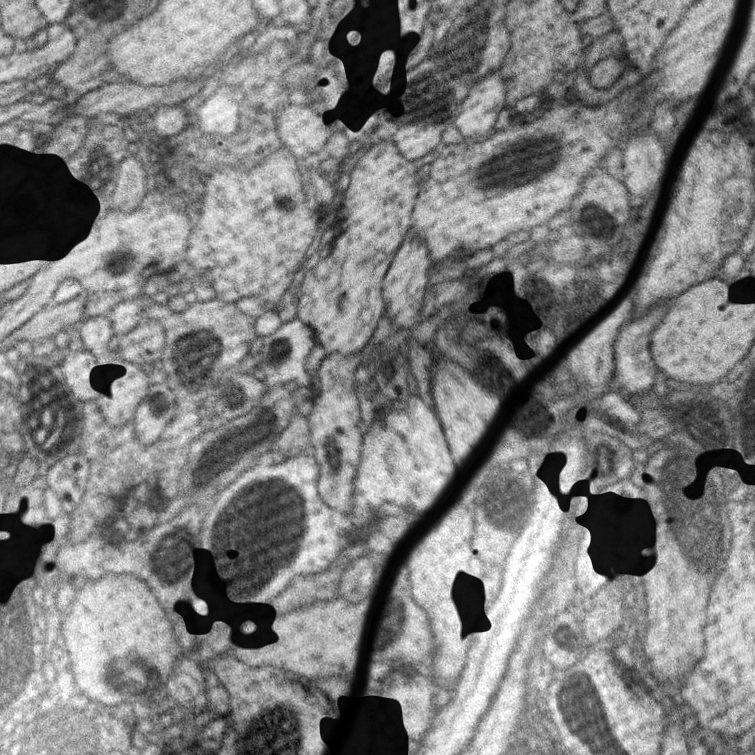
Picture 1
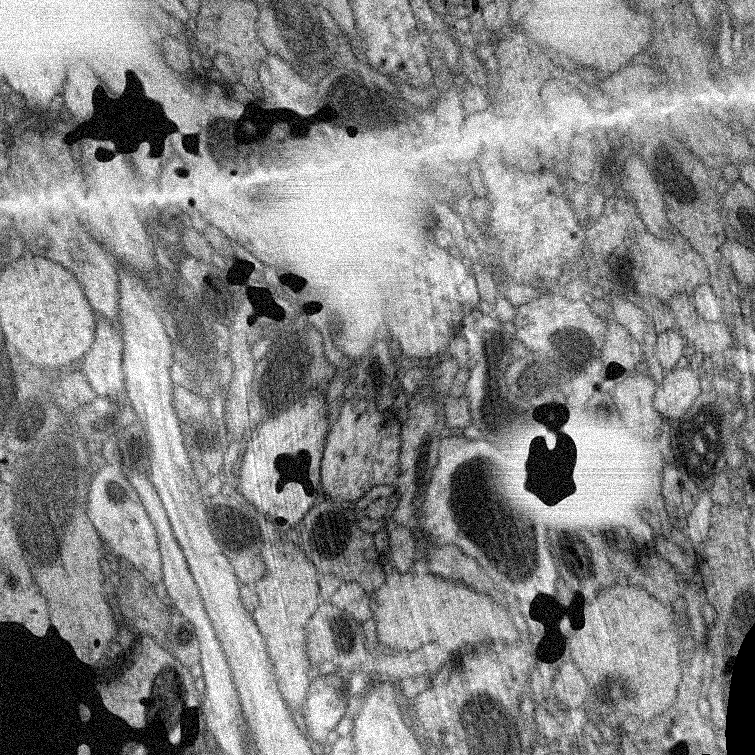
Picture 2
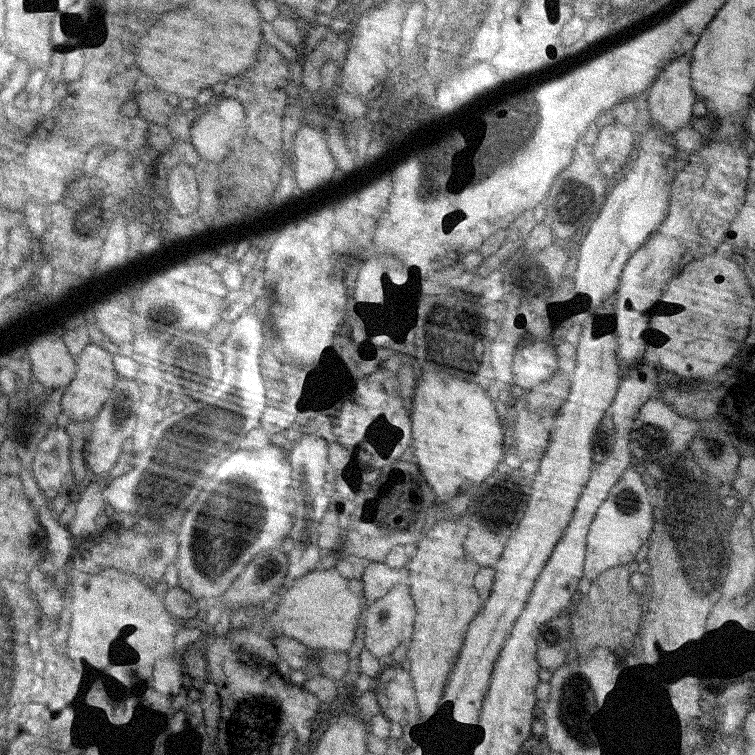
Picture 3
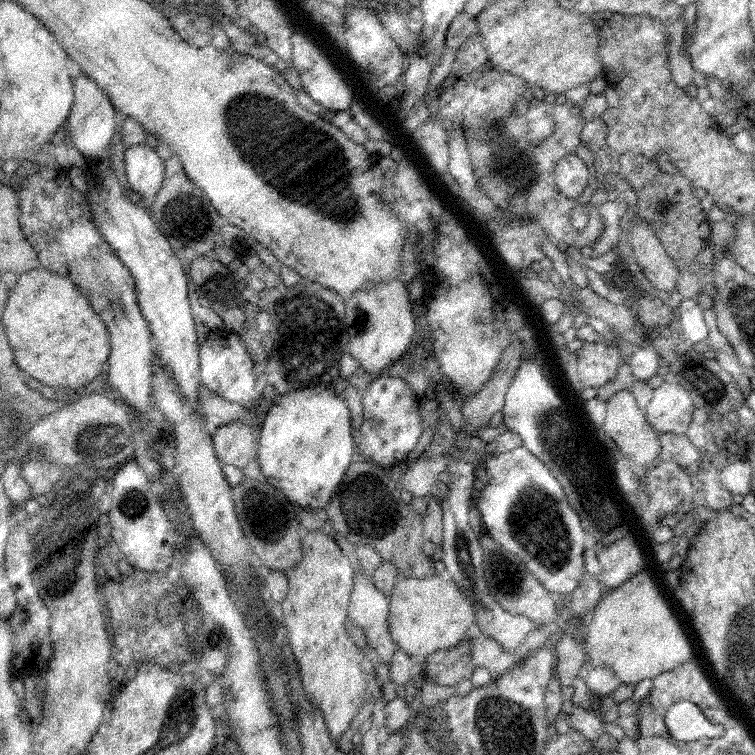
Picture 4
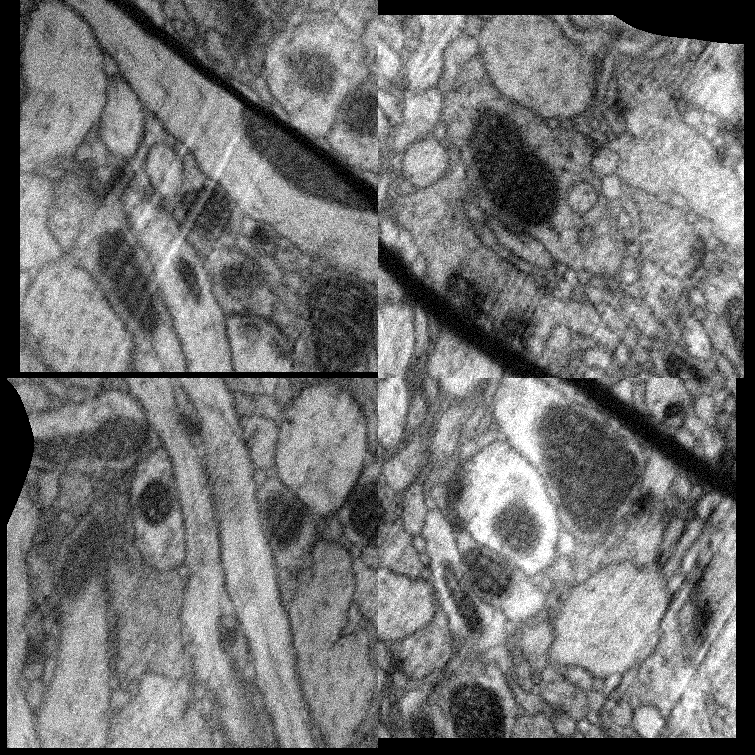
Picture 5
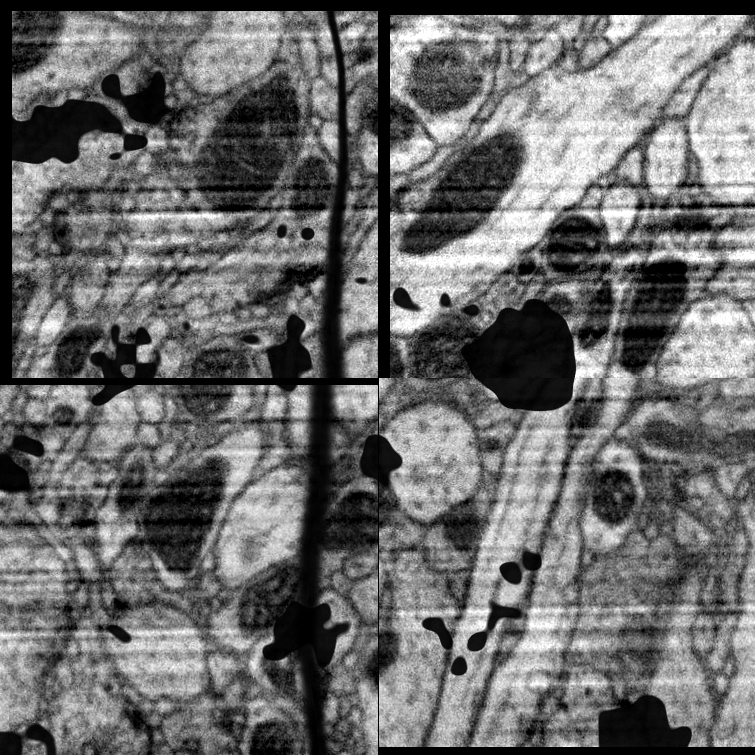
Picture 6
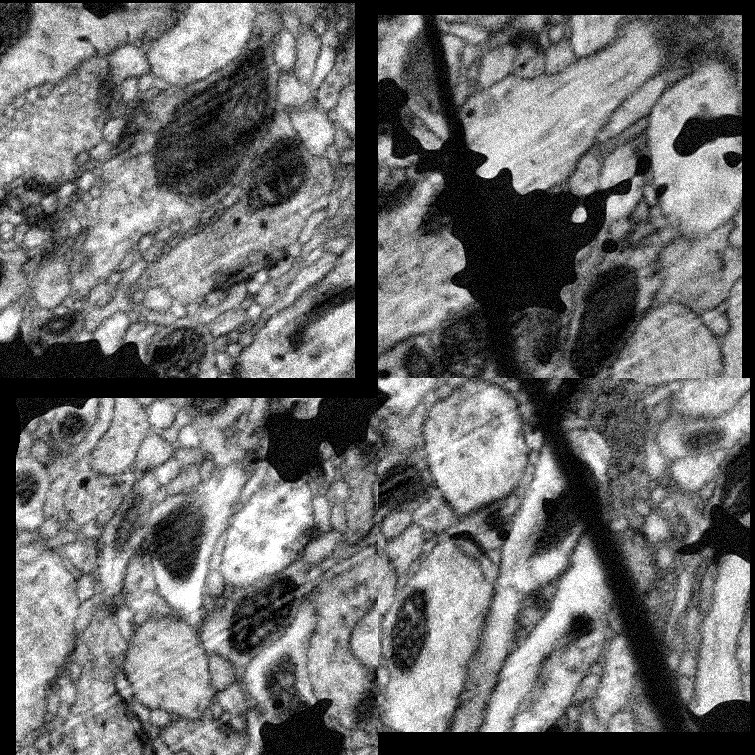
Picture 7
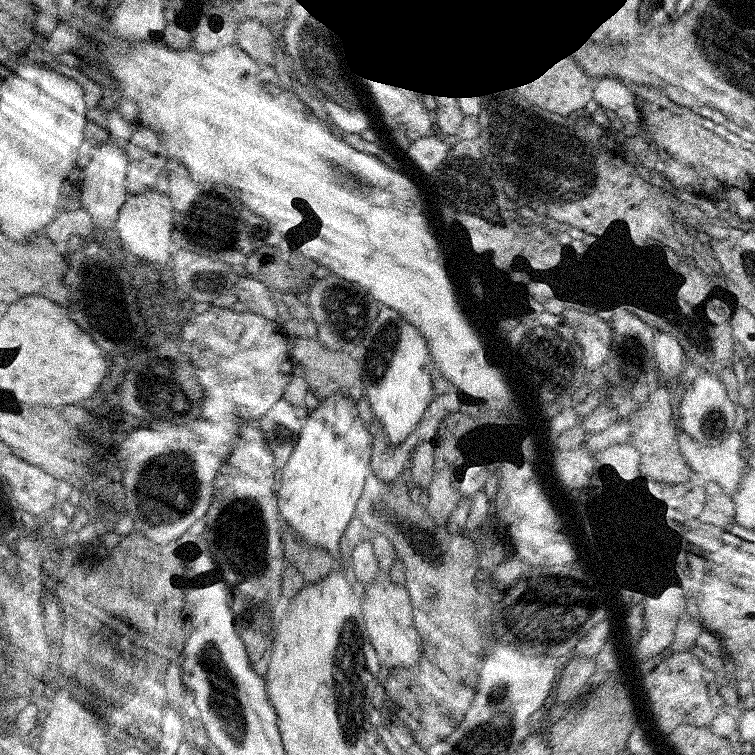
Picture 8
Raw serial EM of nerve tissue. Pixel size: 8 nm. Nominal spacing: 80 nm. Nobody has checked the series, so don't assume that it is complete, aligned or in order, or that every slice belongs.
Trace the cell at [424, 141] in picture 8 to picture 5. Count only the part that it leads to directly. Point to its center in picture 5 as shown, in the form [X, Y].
[426, 162]

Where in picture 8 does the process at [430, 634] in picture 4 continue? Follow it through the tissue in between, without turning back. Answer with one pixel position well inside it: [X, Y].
[387, 614]

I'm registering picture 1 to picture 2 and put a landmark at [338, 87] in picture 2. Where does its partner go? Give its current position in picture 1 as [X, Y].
[433, 84]

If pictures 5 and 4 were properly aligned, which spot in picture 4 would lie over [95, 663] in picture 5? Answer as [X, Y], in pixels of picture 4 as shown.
[89, 658]

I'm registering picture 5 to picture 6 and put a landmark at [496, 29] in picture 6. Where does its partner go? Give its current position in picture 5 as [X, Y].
[266, 24]

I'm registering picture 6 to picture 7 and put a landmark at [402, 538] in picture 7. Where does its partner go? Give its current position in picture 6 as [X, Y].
[363, 575]

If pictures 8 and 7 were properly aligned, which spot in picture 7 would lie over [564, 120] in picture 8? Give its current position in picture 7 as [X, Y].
[183, 93]

